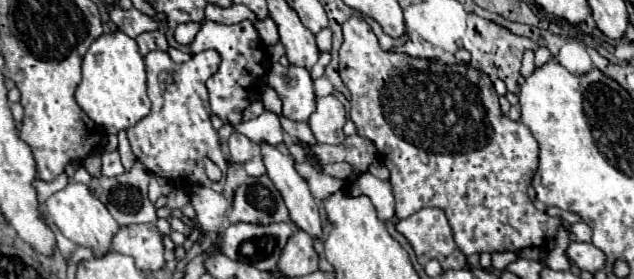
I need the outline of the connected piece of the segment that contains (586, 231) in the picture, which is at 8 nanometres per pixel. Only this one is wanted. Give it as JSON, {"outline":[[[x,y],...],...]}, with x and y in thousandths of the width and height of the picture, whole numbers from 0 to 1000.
{"outline":[[[905,799],[899,821],[899,864],[934,864],[934,821],[924,799]]]}

